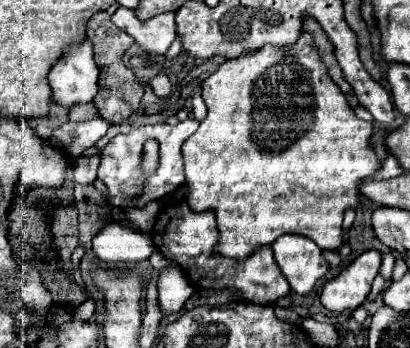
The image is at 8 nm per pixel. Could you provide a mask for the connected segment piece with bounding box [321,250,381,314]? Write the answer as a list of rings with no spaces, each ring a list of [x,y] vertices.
[[[367,250],[355,258],[337,278],[329,280],[321,292],[321,304],[325,310],[335,314],[357,310],[371,290],[371,284],[379,272],[379,264],[381,252]]]

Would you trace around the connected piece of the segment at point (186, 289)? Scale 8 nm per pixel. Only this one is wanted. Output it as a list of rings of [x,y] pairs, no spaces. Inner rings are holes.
[[[173,262],[167,270],[163,270],[163,274],[159,274],[157,290],[159,290],[159,296],[157,296],[159,310],[167,318],[179,314],[185,302],[193,294],[191,282],[185,278],[183,270],[179,270],[179,264],[173,264]]]

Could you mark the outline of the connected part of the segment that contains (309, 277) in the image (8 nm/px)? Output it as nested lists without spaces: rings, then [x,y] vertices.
[[[283,234],[273,242],[275,262],[289,286],[297,294],[309,294],[319,278],[329,270],[321,248],[307,236]]]

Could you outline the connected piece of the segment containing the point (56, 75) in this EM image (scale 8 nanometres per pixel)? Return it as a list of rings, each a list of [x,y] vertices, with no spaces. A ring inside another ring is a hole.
[[[81,42],[79,46],[71,46],[63,58],[51,68],[47,74],[53,102],[59,106],[75,106],[87,104],[97,94],[97,80],[99,68],[93,60],[93,46],[91,42]]]

